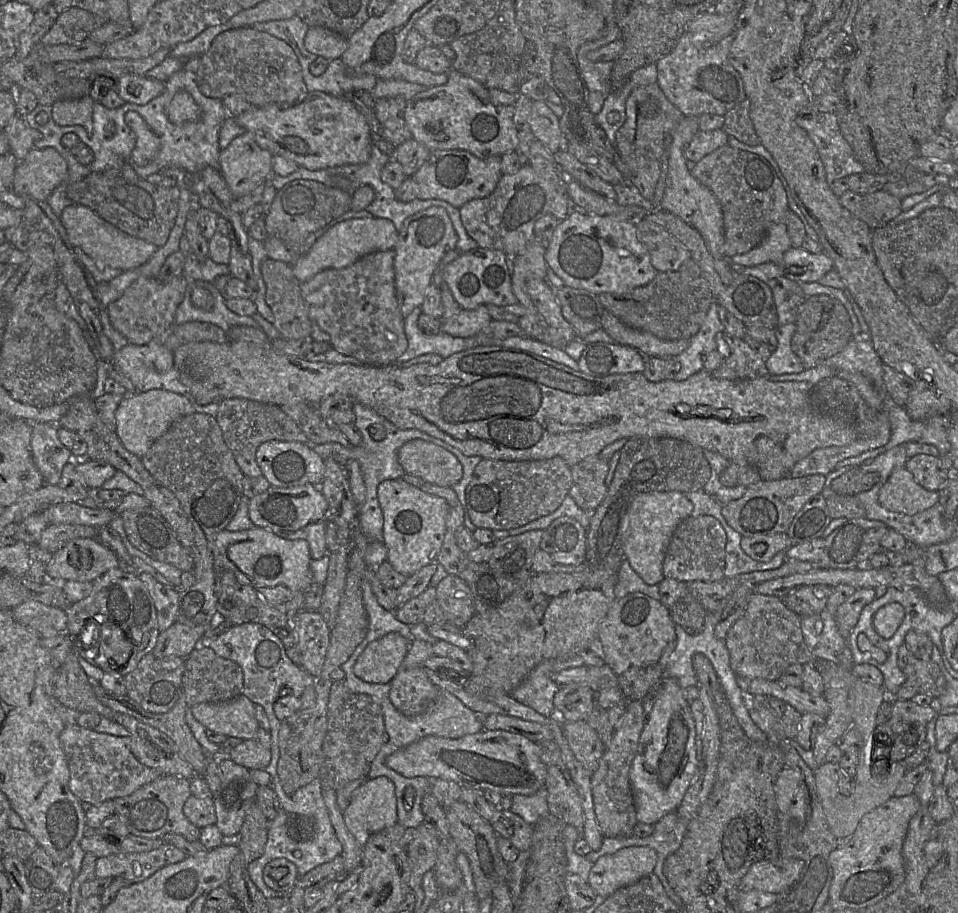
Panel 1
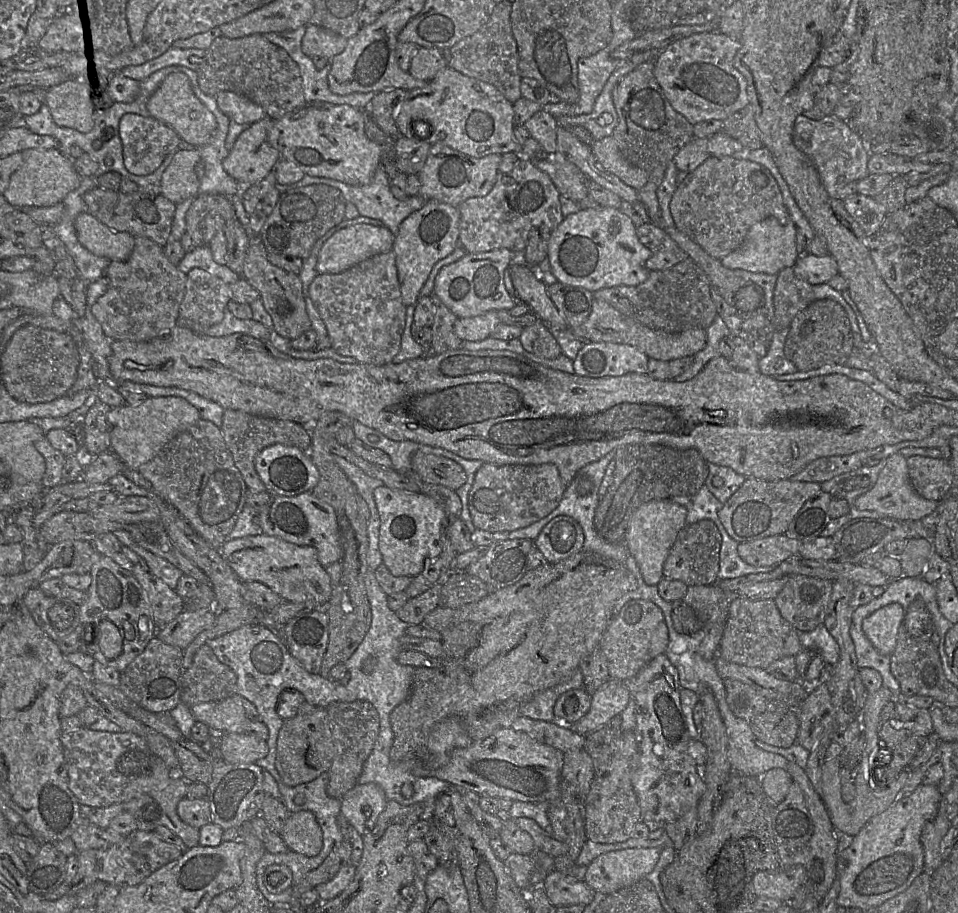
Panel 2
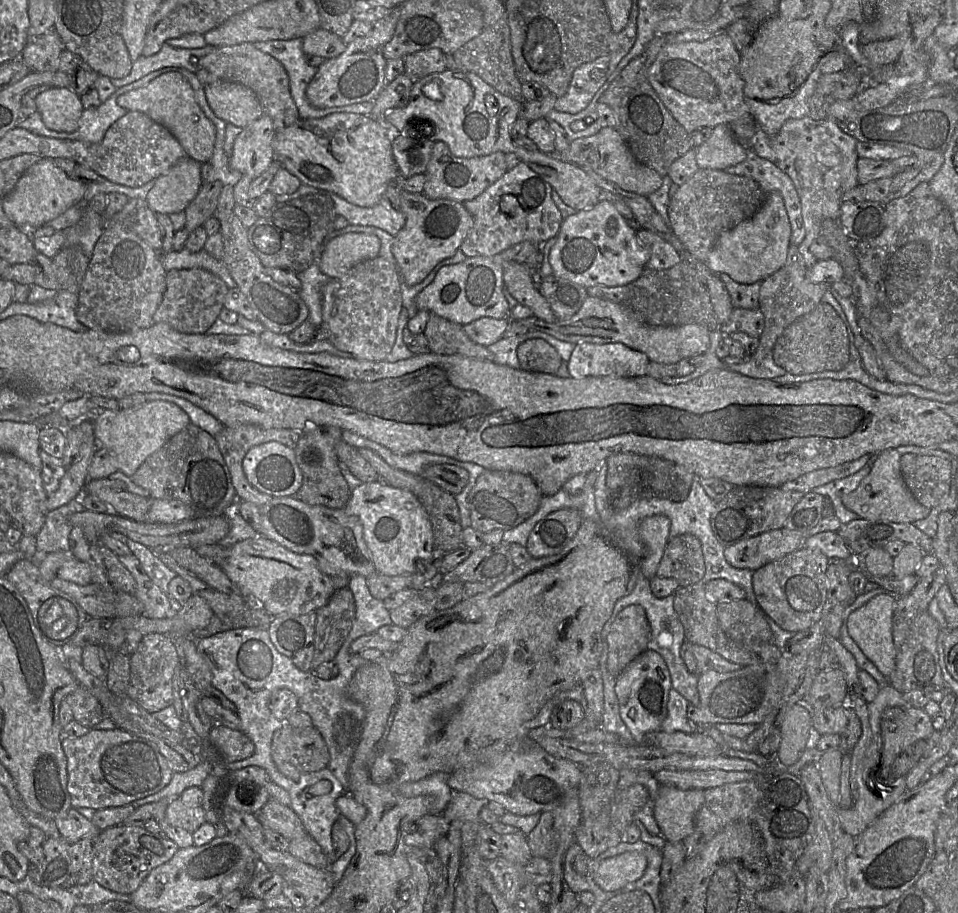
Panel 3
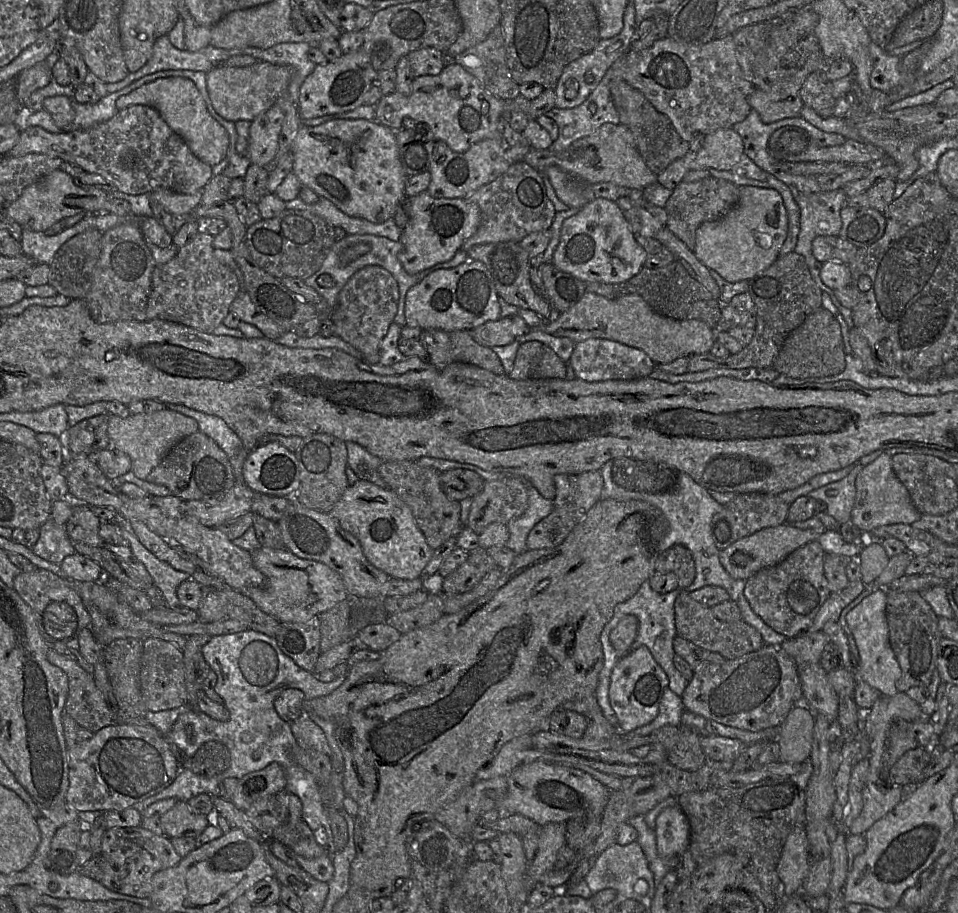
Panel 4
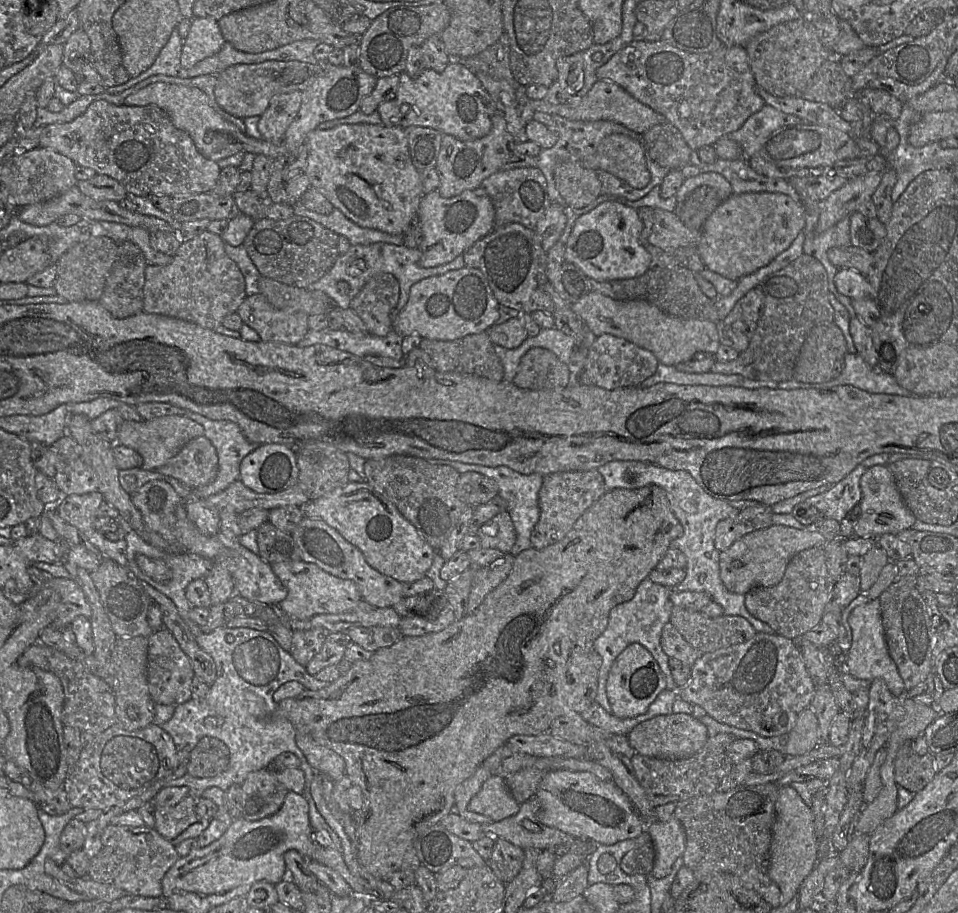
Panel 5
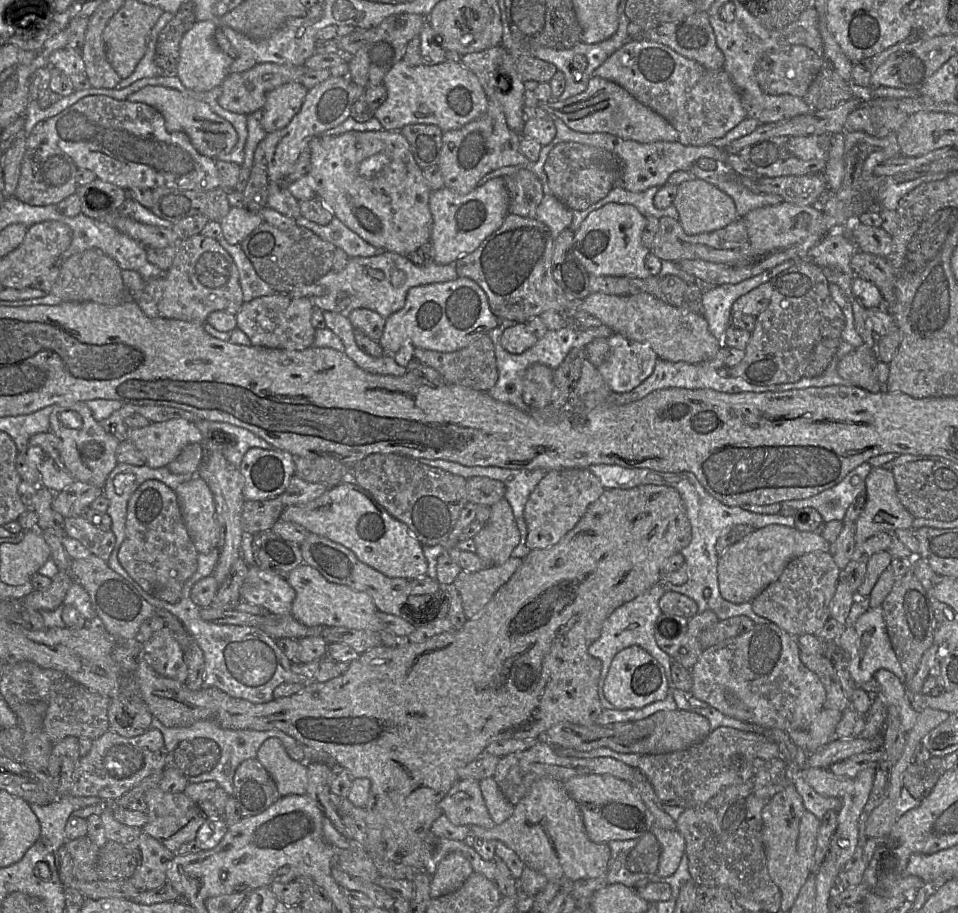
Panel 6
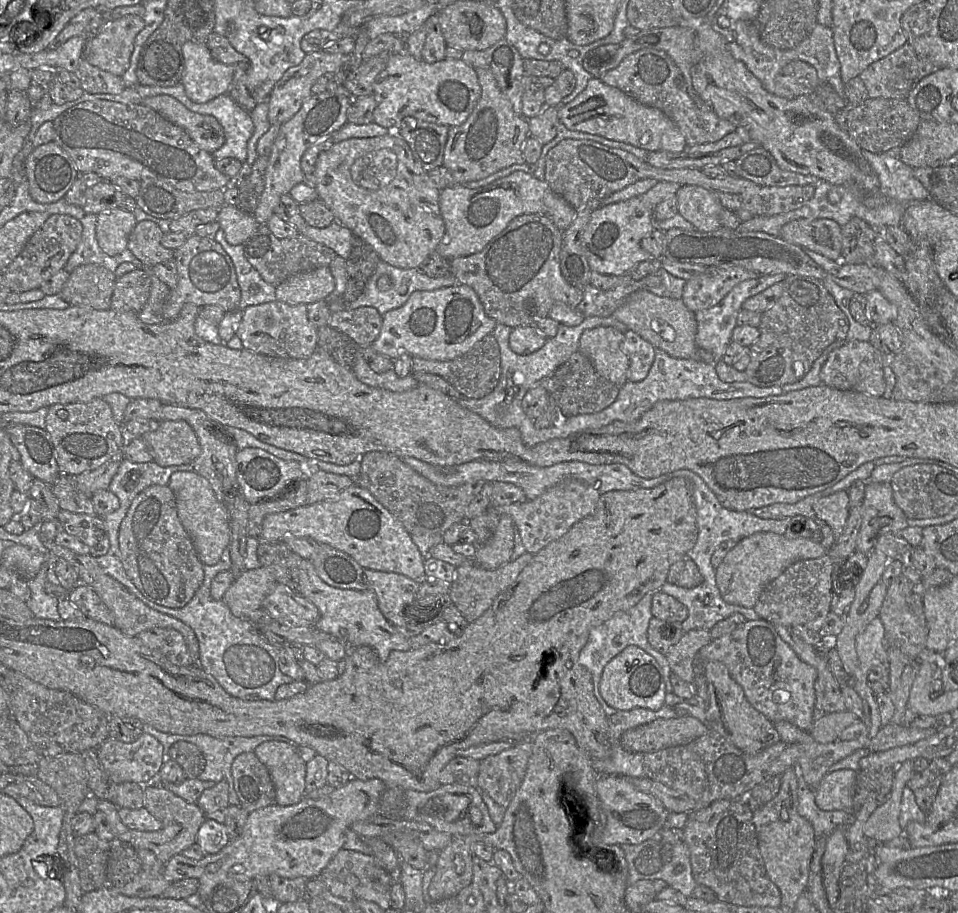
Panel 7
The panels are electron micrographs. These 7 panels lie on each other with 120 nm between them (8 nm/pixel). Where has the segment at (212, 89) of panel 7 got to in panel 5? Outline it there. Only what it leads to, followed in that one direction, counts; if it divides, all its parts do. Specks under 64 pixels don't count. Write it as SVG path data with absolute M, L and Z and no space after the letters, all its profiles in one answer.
M194 17L183 41L180 63L191 68L207 57L218 53L225 43L218 21L213 17Z

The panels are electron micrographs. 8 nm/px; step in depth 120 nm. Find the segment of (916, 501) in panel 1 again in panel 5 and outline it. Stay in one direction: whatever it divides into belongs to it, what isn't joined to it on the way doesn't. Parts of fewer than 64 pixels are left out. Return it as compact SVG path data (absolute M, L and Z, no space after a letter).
M874 465L861 476L861 516L854 525L854 537L880 537L882 534L899 532L912 528L916 517L906 506L895 479L886 465Z

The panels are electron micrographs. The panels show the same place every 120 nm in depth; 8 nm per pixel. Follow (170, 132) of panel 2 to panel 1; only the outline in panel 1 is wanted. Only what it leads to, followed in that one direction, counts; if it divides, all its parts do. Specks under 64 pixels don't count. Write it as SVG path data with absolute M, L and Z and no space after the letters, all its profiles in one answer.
M128 111L124 119L125 123L136 134L136 144L131 152L131 157L137 165L145 165L157 153L160 146L160 140L148 127L139 113Z

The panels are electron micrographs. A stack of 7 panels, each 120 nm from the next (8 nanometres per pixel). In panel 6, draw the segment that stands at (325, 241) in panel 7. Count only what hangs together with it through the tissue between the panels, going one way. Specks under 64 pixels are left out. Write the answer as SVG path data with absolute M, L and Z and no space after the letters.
M302 215L295 220L298 226L311 230L321 239L342 249L347 253L348 257L369 257L386 252L384 249L377 248L364 241L335 216L327 225L319 225Z

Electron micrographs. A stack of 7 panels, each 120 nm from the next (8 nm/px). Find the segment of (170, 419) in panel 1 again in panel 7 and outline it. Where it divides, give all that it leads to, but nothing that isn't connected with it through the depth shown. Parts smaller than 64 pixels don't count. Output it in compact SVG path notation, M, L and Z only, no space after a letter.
M184 420L163 421L155 431L141 437L159 466L192 464L201 453L193 428Z

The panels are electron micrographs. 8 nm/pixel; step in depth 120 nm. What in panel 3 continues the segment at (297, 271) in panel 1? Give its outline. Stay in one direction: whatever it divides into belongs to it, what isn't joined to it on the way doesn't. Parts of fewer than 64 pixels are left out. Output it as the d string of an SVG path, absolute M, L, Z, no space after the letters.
M345 233L328 240L320 256L320 270L330 279L340 278L360 262L378 256L380 240L366 233Z

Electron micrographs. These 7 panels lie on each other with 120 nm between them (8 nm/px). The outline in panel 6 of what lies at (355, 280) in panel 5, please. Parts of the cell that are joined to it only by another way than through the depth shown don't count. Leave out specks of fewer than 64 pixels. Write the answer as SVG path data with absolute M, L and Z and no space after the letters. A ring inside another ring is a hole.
M386 251L376 256L349 257L343 270L330 270L316 281L325 288L326 294L308 299L312 303L312 310L313 307L318 307L322 311L349 316L355 309L366 308L377 312L386 319L404 307L408 291L411 288L432 283L449 282L456 280L458 277L455 263L439 265L435 262L427 262L418 266L412 263L407 256ZM340 294L345 294L345 298L350 298L350 304L343 310L340 309L339 305Z

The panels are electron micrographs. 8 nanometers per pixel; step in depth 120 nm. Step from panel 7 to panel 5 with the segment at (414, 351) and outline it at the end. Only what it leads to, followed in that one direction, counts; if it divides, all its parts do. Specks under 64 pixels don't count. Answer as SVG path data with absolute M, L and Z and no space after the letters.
M464 266L412 285L409 299L392 322L392 329L403 338L417 334L422 339L453 341L487 331L495 325L499 318L499 305L483 273Z

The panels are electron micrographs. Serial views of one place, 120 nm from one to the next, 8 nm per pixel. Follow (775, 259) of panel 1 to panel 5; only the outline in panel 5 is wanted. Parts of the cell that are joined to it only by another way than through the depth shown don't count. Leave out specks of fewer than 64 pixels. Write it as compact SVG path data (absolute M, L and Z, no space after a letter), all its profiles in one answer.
M777 192L733 193L704 221L696 249L705 268L738 281L786 250L805 225L805 206L800 199Z

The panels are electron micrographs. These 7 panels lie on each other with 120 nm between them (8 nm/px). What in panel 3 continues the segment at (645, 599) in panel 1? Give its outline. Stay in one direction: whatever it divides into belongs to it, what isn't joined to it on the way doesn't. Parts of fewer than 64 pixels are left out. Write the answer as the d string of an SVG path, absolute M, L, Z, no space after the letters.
M632 604L622 609L607 636L607 668L616 678L648 649L651 629L642 606Z

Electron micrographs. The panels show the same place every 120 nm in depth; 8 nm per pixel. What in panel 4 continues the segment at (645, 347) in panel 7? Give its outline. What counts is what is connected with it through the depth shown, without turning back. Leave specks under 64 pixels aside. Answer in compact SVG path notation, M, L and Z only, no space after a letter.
M591 338L577 342L569 364L576 378L589 382L646 378L650 377L657 366L643 350L604 338Z

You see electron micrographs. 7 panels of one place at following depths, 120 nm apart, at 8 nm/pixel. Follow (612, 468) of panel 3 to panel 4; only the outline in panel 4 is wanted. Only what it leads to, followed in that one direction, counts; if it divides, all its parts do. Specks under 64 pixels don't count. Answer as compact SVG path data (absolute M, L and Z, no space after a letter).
M621 457L613 460L614 482L629 491L660 494L675 488L679 472L653 461Z

